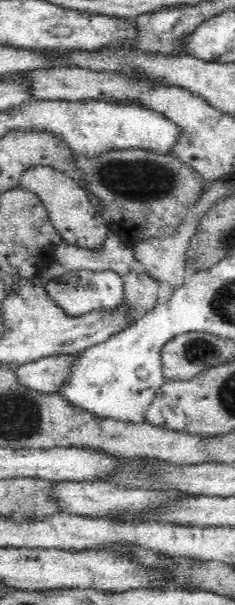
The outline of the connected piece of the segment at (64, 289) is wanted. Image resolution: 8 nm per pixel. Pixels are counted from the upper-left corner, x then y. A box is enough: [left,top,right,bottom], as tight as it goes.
[45,269,125,317]

